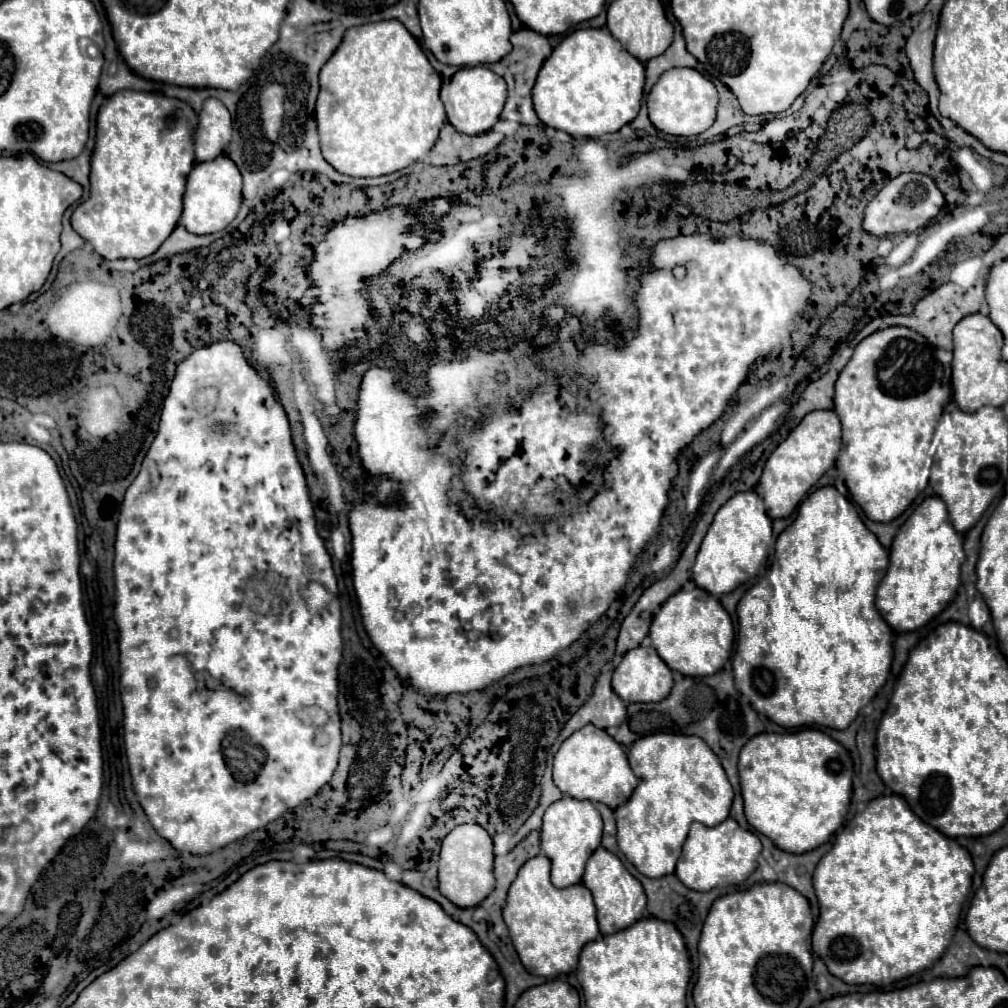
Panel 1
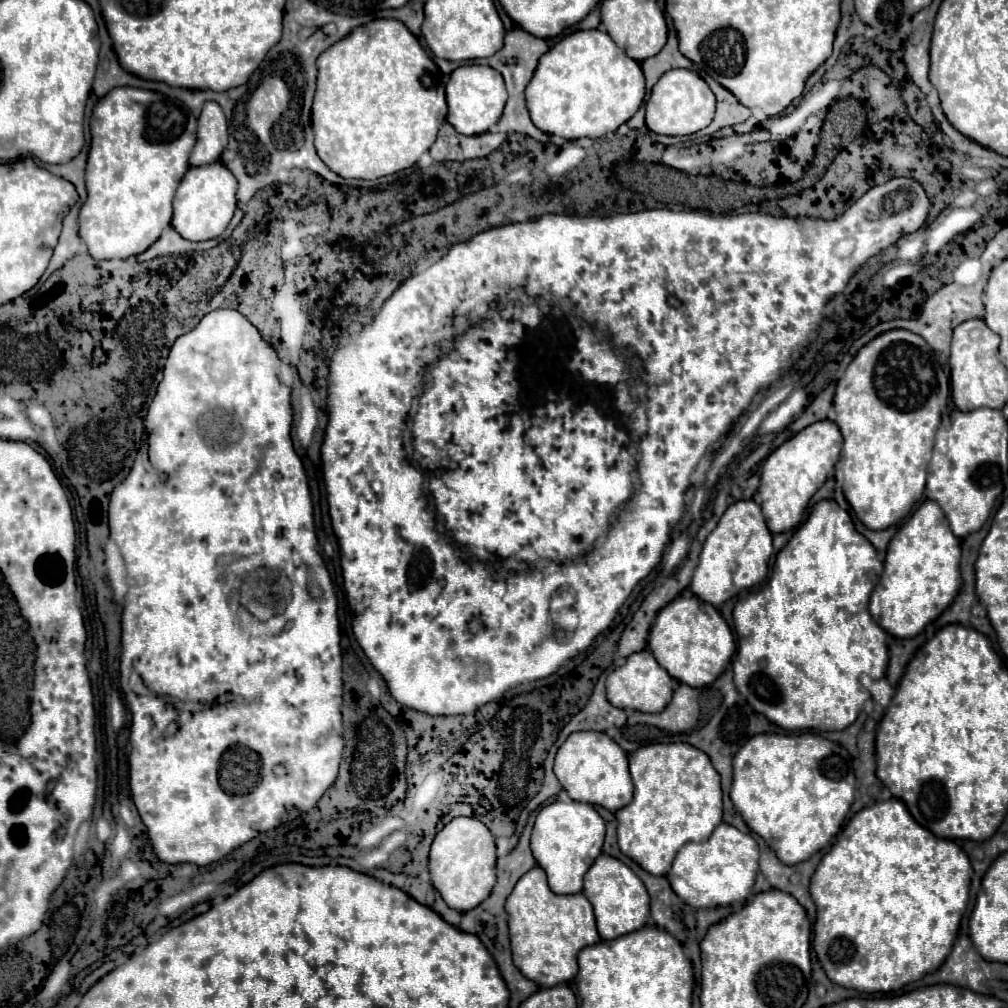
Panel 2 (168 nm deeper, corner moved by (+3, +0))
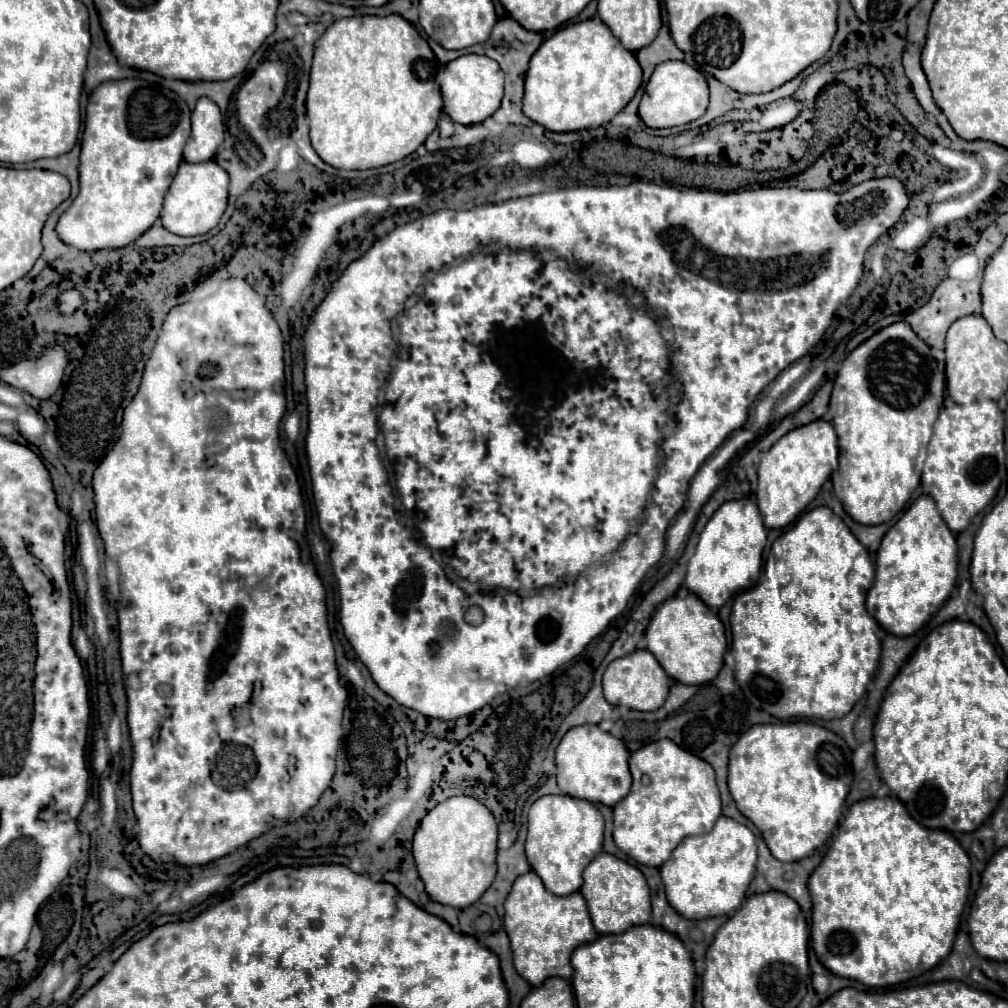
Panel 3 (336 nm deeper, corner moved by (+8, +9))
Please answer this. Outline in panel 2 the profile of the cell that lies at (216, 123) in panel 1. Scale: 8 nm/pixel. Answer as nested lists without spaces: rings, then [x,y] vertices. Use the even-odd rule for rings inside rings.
[[[206,102],[198,118],[198,142],[190,154],[190,166],[212,164],[228,144],[226,116],[216,102]]]

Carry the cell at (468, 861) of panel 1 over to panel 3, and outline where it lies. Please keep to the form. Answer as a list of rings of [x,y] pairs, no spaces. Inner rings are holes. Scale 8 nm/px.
[[[467,795],[449,797],[429,811],[413,837],[413,859],[431,901],[465,909],[475,903],[495,879],[497,823],[491,811]]]

